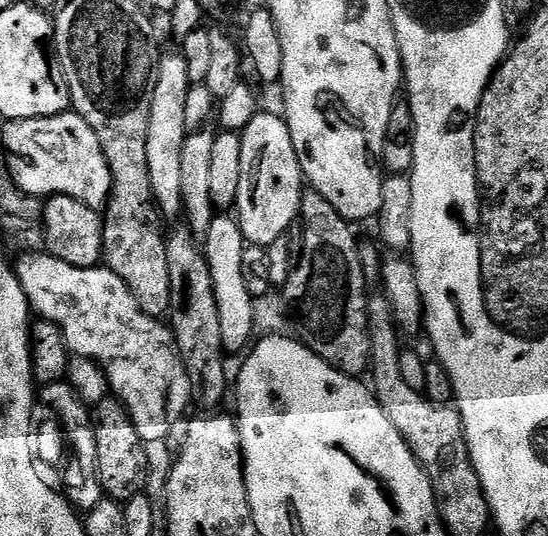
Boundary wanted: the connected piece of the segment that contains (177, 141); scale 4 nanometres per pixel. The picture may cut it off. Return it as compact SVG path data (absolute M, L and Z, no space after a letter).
M182 53L175 55L158 56L155 64L155 74L151 84L151 104L149 105L149 129L145 141L145 157L149 165L149 185L151 186L151 198L154 199L160 216L164 220L180 218L183 209L181 197L181 149L185 145L189 134L189 124L185 105L193 84L189 81L189 65L185 65L185 57Z

